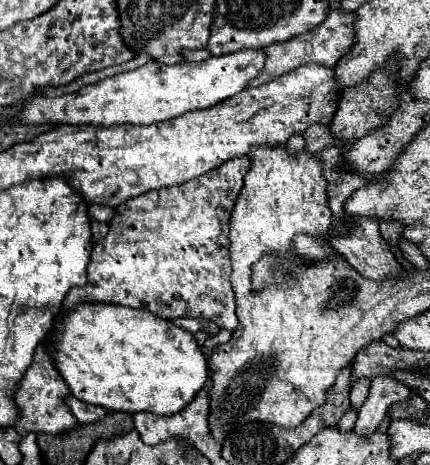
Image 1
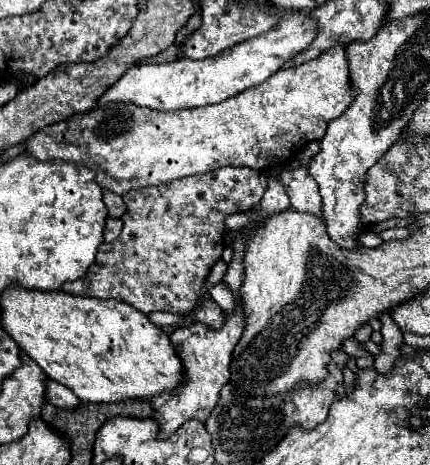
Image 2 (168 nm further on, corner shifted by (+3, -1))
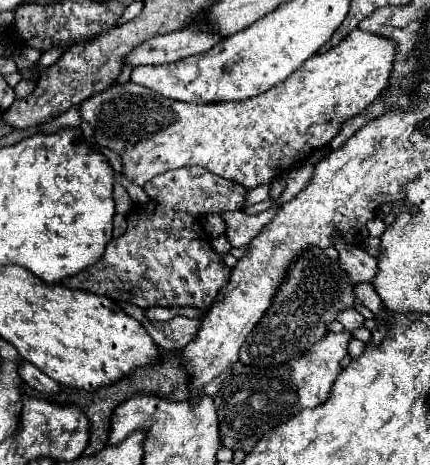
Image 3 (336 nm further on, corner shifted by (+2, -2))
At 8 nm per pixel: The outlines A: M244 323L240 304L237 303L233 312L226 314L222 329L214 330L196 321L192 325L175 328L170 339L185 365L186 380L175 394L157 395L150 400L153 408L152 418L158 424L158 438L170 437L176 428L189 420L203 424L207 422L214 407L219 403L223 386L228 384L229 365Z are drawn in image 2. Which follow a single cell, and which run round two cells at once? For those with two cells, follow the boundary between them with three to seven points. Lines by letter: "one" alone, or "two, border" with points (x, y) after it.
A: one

